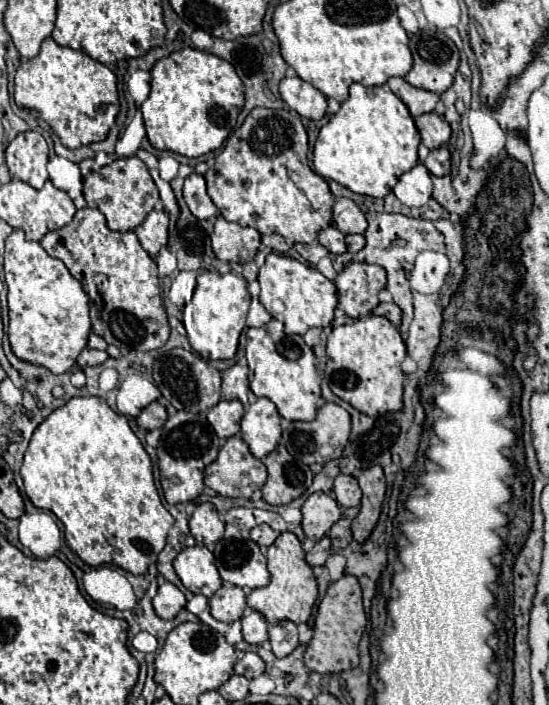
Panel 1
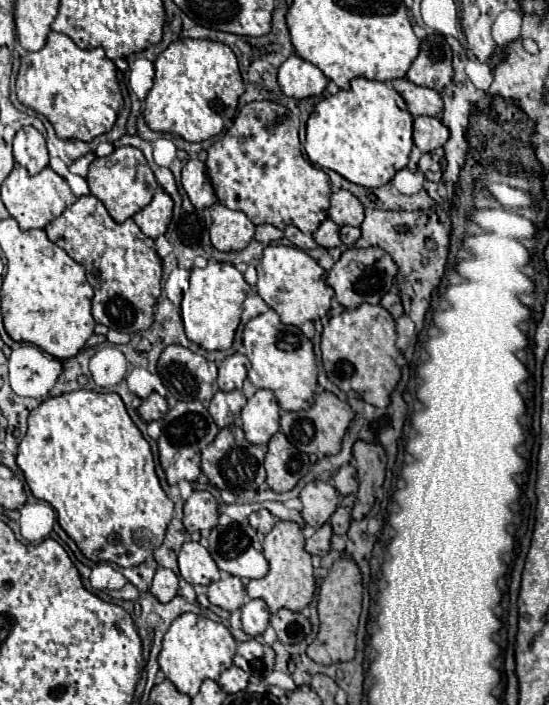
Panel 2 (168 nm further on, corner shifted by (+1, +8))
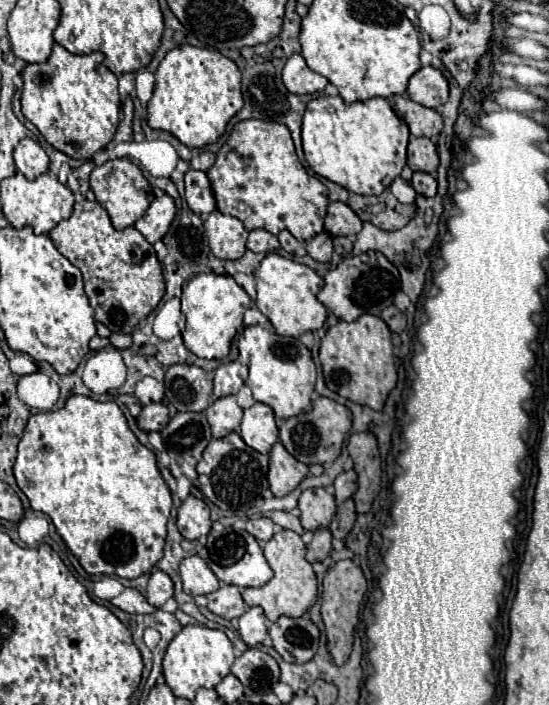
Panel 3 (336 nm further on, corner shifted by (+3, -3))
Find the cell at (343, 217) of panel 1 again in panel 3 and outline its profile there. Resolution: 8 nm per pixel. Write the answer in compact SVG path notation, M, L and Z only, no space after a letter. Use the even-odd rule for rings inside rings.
M331 202L325 218L325 232L331 236L355 236L363 222L359 216L343 202Z

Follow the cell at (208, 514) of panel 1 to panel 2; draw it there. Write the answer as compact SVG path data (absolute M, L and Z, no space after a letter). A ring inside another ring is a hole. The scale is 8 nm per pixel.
M193 491L191 497L185 501L183 511L183 525L189 533L213 529L217 525L217 501L209 491Z

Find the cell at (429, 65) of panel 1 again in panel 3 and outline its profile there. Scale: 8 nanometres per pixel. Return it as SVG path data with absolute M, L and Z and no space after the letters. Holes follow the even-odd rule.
M423 66L419 72L411 76L407 96L427 108L439 108L449 98L449 84L439 68Z

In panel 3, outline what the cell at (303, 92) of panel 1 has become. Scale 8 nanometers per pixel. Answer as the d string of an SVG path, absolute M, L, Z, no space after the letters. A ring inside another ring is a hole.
M293 54L283 68L283 84L291 94L319 94L327 86L327 78L307 68L301 54Z

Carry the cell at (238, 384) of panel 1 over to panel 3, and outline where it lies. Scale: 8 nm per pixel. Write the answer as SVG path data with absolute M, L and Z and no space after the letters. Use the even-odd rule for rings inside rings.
M227 362L215 370L215 380L213 380L215 382L215 390L213 390L215 398L223 398L223 396L231 396L231 394L239 392L239 388L243 386L239 368L241 368L241 364Z

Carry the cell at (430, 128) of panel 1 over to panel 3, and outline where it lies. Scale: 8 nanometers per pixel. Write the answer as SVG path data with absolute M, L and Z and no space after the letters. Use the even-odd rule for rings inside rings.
M421 136L421 138L409 140L407 166L415 172L419 170L419 172L435 174L435 170L439 166L439 154L437 154L437 146L431 142L431 138Z

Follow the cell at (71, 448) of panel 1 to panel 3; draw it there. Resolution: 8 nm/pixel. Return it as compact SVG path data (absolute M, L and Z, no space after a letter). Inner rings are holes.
M75 394L61 410L33 414L19 442L13 472L31 508L53 520L57 534L87 574L137 578L161 560L171 516L171 491L157 470L155 454L137 440L115 402L97 402Z

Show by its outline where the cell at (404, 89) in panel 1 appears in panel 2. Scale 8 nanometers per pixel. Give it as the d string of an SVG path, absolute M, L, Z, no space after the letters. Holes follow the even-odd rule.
M395 79L393 81L395 91L405 99L407 103L407 111L415 117L419 115L429 115L435 117L437 113L443 111L443 101L441 95L433 89L427 87L419 87L407 79Z

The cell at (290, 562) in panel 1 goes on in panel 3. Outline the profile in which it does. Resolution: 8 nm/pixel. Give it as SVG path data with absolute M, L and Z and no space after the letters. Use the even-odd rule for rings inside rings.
M281 530L265 544L263 552L275 576L267 582L267 586L245 588L243 592L245 604L261 606L271 622L275 622L279 616L289 616L289 618L303 616L317 600L317 578L311 564L305 560L305 544L301 536L293 530Z

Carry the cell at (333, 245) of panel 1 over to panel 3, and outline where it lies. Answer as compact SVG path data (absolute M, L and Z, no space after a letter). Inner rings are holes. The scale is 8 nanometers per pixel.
M327 232L317 234L315 238L311 238L307 242L307 252L317 262L329 262L331 256L333 256L333 240L331 240L331 236Z

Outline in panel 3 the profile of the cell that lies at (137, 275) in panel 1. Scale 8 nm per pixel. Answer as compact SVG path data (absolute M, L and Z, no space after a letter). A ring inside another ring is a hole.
M83 200L75 204L71 218L59 222L51 232L55 248L81 270L85 280L85 294L95 308L95 320L105 324L111 332L133 334L141 320L145 320L165 294L161 262L153 246L133 226L115 230L105 208L97 200Z

